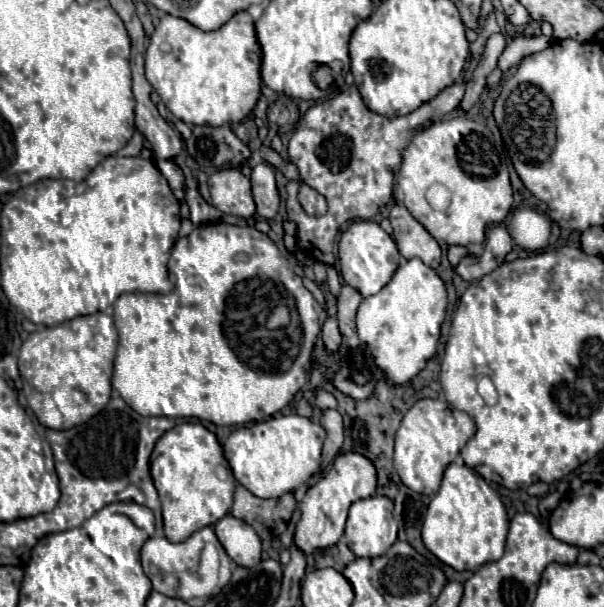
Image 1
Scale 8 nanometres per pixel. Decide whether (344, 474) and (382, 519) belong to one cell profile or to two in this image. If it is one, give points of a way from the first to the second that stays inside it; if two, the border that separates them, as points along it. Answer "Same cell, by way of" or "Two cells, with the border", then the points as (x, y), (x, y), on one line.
Two cells, with the border (343, 538), (345, 533), (345, 524), (349, 516), (349, 508), (356, 501), (359, 501), (360, 499), (367, 499), (368, 497), (373, 497), (378, 492)

